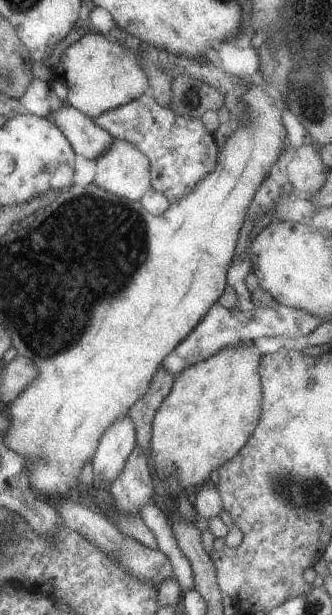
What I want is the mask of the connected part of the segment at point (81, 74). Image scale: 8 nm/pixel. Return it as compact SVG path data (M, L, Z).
M89 33L63 50L56 70L65 80L67 104L85 116L95 118L148 92L149 83L143 68L141 60L125 52L122 42L101 33Z

